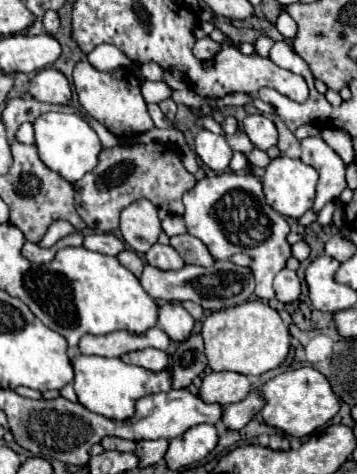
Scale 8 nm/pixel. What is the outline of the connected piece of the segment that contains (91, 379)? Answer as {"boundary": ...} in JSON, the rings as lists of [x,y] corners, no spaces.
{"boundary":[[[74,356],[74,390],[82,406],[90,412],[106,416],[110,420],[130,420],[136,412],[134,404],[138,398],[144,398],[154,392],[168,392],[172,388],[172,368],[162,368],[160,372],[146,370],[142,366],[124,364],[120,358],[102,358],[102,356]]]}

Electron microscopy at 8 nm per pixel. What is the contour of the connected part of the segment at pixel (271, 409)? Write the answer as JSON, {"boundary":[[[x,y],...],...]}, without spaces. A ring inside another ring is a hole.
{"boundary":[[[302,366],[298,370],[278,374],[276,378],[268,380],[262,386],[262,394],[266,398],[266,406],[262,408],[260,418],[266,424],[282,430],[286,436],[304,438],[312,434],[316,428],[324,426],[328,420],[332,420],[340,410],[340,400],[332,392],[326,376],[322,376],[318,370],[310,366]]]}

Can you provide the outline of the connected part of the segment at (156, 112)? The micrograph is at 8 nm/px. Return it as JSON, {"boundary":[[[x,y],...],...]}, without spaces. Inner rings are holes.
{"boundary":[[[148,104],[148,112],[150,112],[150,116],[152,116],[152,122],[154,122],[154,126],[156,128],[168,128],[172,122],[170,120],[166,120],[166,116],[162,114],[162,110],[158,108],[158,104]]]}

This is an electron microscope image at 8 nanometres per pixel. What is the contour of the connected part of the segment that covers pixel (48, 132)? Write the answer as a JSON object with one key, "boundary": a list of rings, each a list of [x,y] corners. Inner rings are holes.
{"boundary":[[[46,112],[34,122],[36,132],[36,148],[40,160],[72,184],[78,182],[86,172],[92,172],[98,166],[98,156],[102,152],[102,144],[98,134],[90,128],[90,124],[78,114],[66,112]]]}

